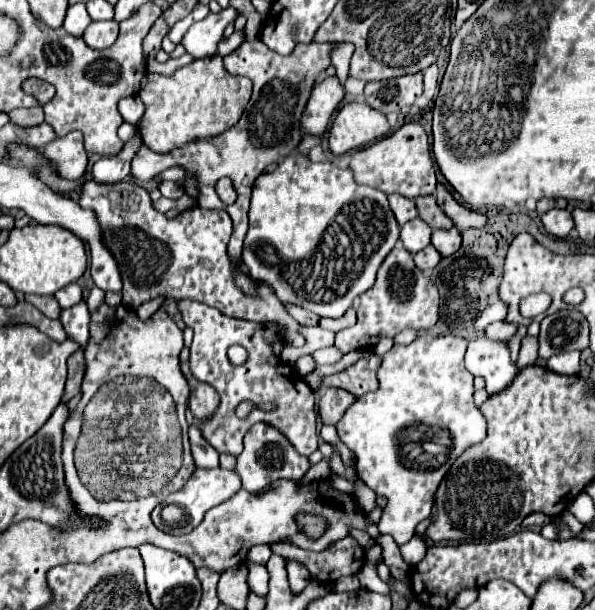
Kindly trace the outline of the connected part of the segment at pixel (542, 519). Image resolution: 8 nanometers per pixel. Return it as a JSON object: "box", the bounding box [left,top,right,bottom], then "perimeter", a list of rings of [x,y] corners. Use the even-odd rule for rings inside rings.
{"box":[522,512,550,528],"perimeter":[[[534,512],[534,514],[526,516],[526,520],[522,522],[522,528],[530,528],[530,526],[544,526],[544,524],[550,524],[550,516],[540,514],[540,512]]]}

